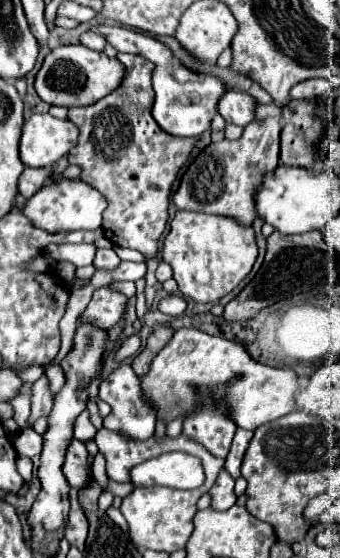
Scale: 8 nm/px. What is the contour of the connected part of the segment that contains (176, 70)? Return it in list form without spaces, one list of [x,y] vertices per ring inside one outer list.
[[[97,25],[97,27],[93,27],[93,31],[101,37],[105,37],[107,43],[113,45],[119,53],[141,55],[155,65],[155,69],[153,69],[153,89],[155,89],[153,119],[157,121],[157,125],[163,131],[177,135],[177,137],[197,137],[197,135],[209,131],[211,121],[217,115],[219,99],[231,89],[223,79],[203,73],[203,71],[189,69],[173,55],[173,51],[165,43],[161,43],[141,31],[117,27],[117,25]]]

